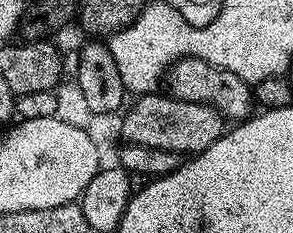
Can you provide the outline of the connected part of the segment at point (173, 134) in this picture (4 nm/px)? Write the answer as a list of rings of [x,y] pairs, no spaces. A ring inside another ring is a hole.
[[[161,91],[146,93],[134,101],[137,102],[124,110],[125,118],[121,121],[121,133],[130,145],[170,149],[182,155],[196,155],[211,147],[211,143],[222,140],[227,129],[226,118],[203,103],[187,103]]]

